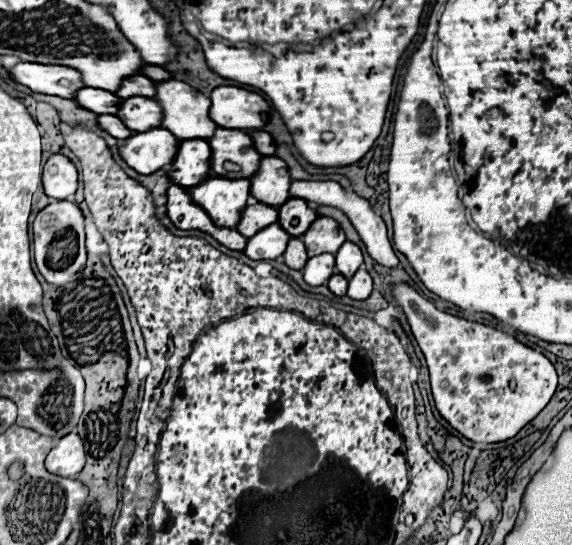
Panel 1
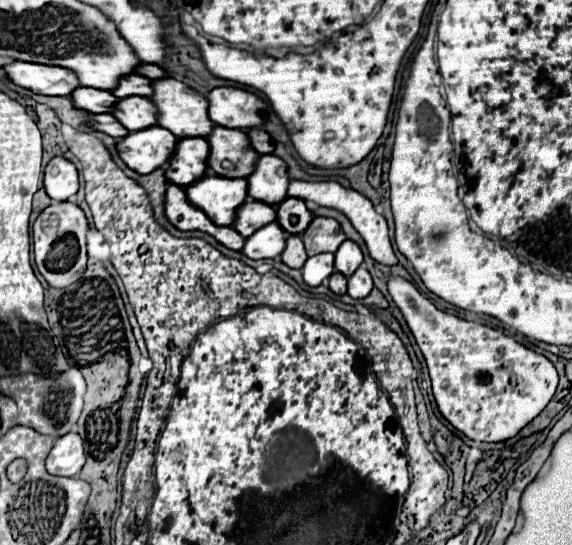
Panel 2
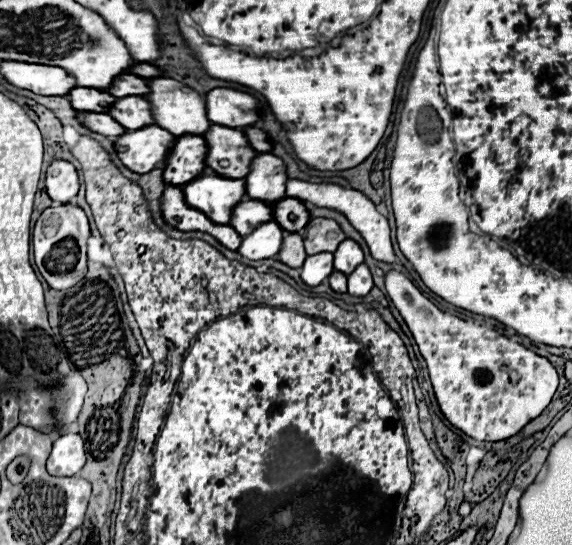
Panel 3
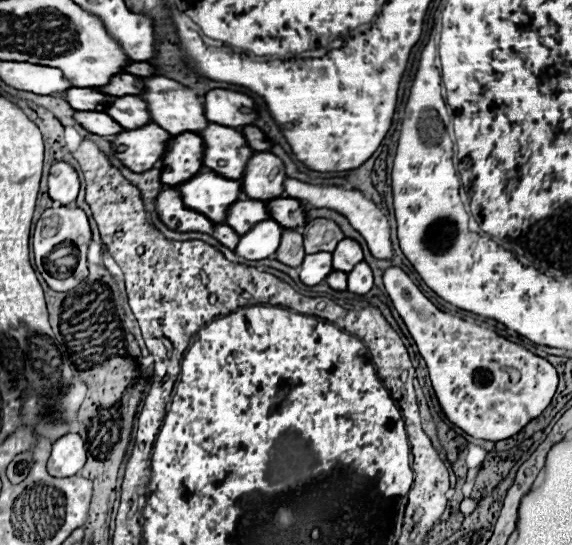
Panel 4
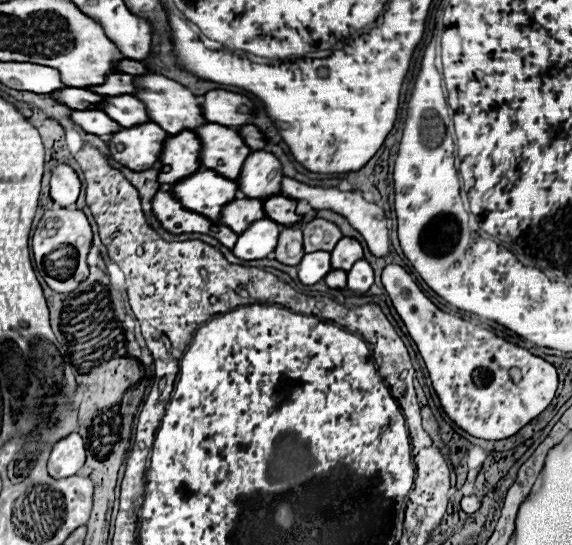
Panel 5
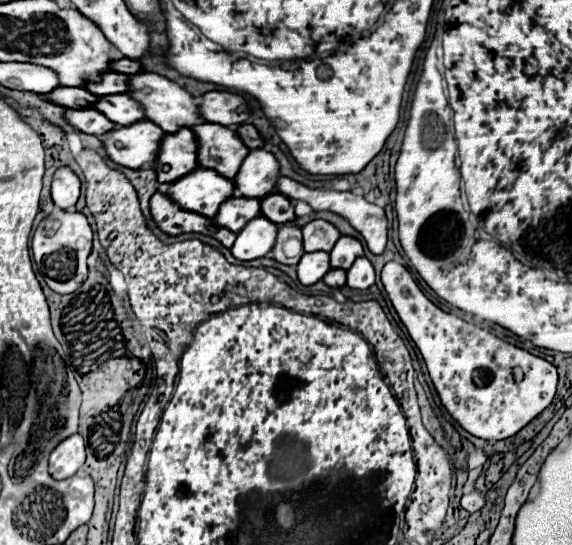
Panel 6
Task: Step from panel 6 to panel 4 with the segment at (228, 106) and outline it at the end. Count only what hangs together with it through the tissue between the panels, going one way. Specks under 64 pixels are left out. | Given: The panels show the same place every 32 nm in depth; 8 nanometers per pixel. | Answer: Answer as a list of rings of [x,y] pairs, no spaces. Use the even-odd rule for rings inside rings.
[[[216,88],[204,96],[204,114],[208,122],[240,128],[256,120],[254,100],[246,94]]]

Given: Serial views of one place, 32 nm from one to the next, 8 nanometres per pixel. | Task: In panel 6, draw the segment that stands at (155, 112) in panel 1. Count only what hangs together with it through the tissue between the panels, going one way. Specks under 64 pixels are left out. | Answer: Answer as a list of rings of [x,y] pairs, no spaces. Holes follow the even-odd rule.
[[[112,94],[112,96],[100,96],[92,108],[108,116],[108,120],[116,124],[132,124],[132,120],[144,120],[142,106],[132,100],[128,94]]]

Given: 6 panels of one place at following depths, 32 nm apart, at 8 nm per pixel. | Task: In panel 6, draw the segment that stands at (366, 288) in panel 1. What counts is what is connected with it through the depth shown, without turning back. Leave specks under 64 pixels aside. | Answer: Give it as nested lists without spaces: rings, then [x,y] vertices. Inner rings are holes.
[[[364,256],[356,258],[354,264],[346,270],[346,286],[356,290],[366,290],[372,284],[374,284],[374,266]]]

